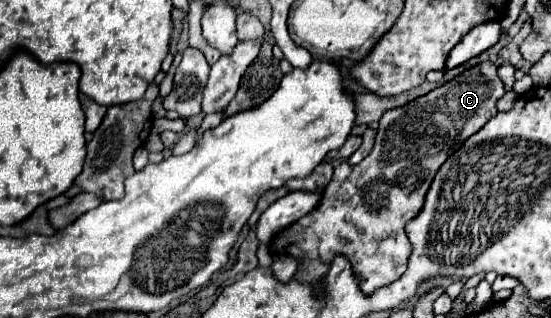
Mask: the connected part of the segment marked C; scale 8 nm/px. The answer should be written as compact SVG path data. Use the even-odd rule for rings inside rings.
M481 62L479 66L465 70L455 80L413 100L411 104L387 110L379 120L373 152L357 166L349 166L347 162L341 162L339 166L335 166L333 180L327 184L319 208L315 208L311 214L303 216L289 228L283 228L281 232L277 232L269 244L271 254L293 256L299 262L295 278L301 284L307 284L311 288L317 288L317 284L323 284L321 276L327 276L329 264L333 262L335 256L343 256L349 260L353 274L359 280L359 288L367 296L379 290L381 286L389 286L395 280L399 280L403 272L407 270L407 260L411 256L411 242L405 234L405 224L421 212L425 204L425 194L437 170L441 168L441 164L451 154L455 154L457 148L469 136L473 136L481 126L485 126L497 114L495 102L503 94L505 94L505 88L497 76L497 68L491 62Z

